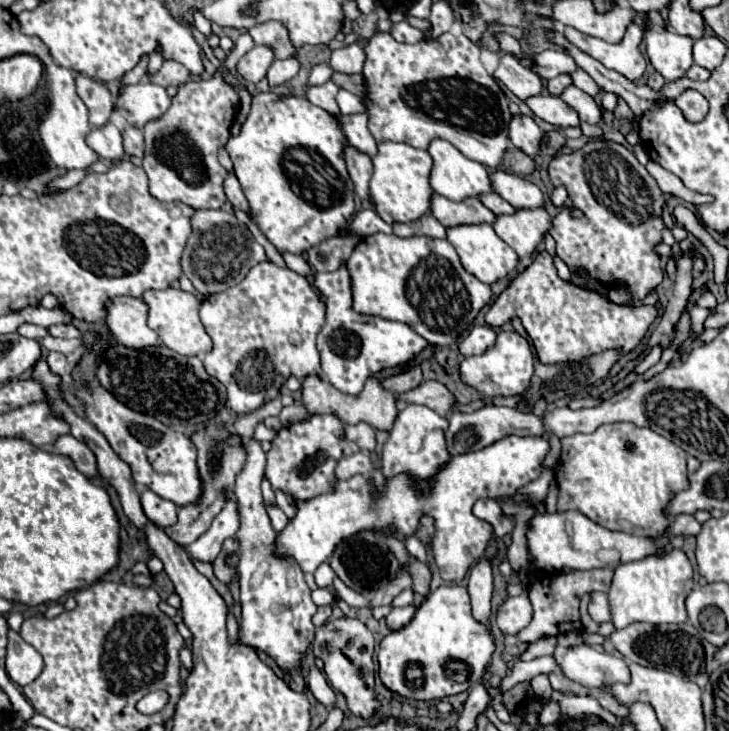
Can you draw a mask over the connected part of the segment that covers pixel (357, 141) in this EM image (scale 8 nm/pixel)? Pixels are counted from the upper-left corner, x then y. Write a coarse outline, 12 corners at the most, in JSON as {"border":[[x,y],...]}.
{"border":[[365,111],[339,117],[349,145],[371,157],[377,141]]}

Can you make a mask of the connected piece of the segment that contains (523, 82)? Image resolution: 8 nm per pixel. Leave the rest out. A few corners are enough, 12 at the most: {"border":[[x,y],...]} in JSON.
{"border":[[511,53],[493,77],[519,99],[541,91],[541,79]]}

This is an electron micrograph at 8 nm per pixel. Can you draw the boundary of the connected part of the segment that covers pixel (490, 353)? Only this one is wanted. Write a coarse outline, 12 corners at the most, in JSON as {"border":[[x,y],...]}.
{"border":[[519,333],[465,357],[461,379],[487,397],[519,395],[533,355]]}

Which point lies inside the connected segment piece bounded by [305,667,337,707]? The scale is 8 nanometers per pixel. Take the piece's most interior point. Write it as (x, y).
(319, 687)

